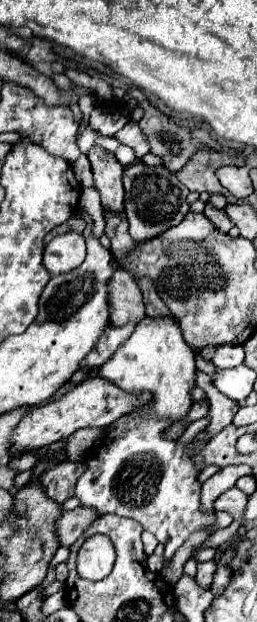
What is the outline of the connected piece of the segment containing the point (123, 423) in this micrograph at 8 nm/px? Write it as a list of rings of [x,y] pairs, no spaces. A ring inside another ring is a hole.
[[[121,417],[119,421],[107,427],[103,435],[103,443],[93,451],[91,459],[85,461],[87,471],[79,477],[75,485],[75,497],[79,497],[85,507],[93,507],[101,515],[117,513],[121,517],[137,519],[143,525],[143,529],[151,531],[157,537],[157,541],[165,545],[165,561],[173,557],[173,553],[189,539],[191,533],[205,529],[207,537],[211,537],[217,531],[215,511],[205,511],[201,507],[201,501],[199,501],[201,485],[197,481],[197,469],[191,461],[191,457],[197,455],[209,439],[203,433],[197,435],[195,441],[199,441],[201,445],[195,451],[187,451],[191,445],[177,445],[175,441],[163,439],[163,429],[167,425],[169,423],[155,421],[155,419],[147,419],[141,425],[133,425],[133,421],[127,421],[127,417]]]

